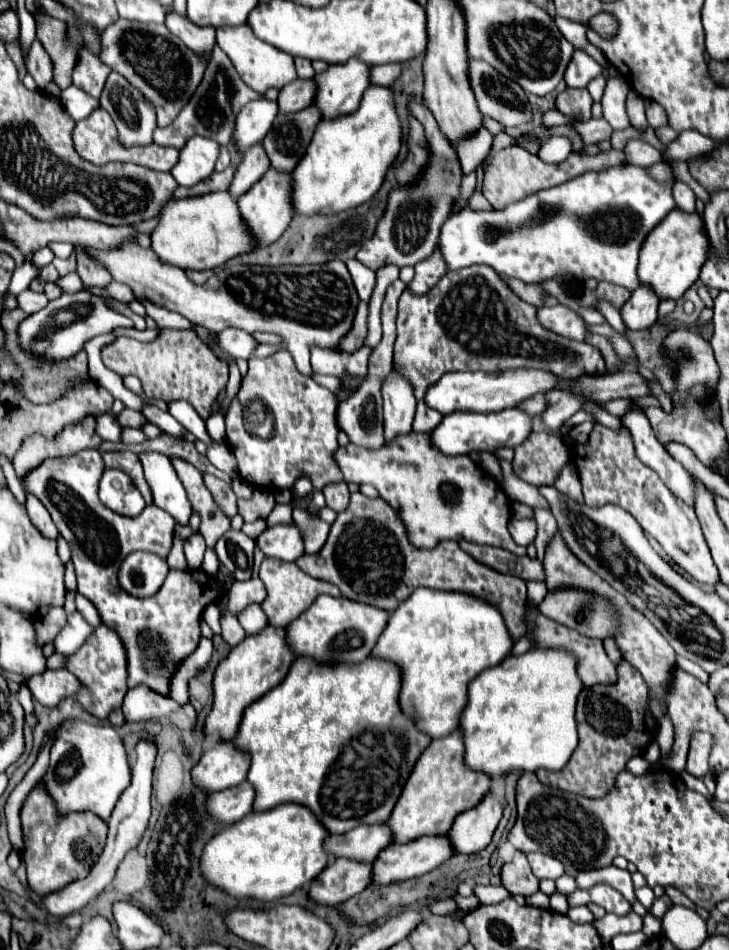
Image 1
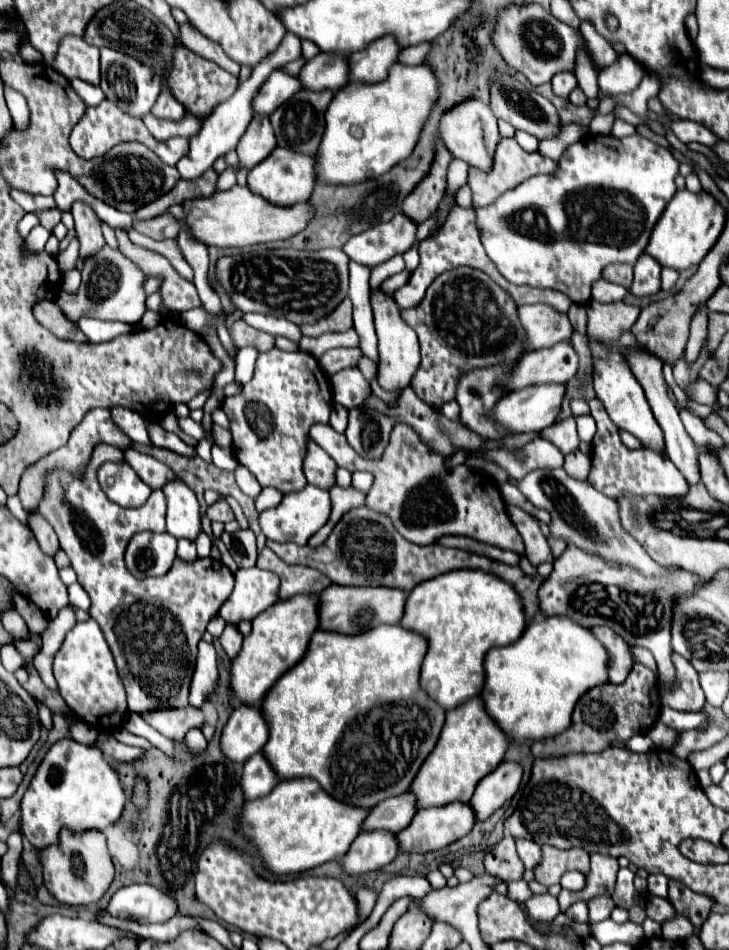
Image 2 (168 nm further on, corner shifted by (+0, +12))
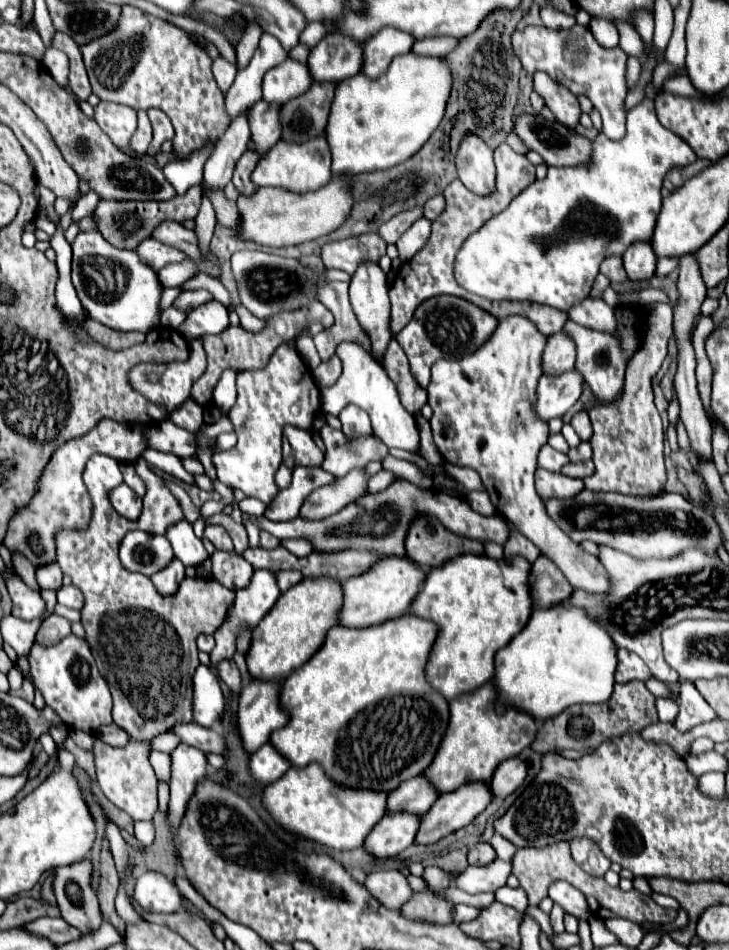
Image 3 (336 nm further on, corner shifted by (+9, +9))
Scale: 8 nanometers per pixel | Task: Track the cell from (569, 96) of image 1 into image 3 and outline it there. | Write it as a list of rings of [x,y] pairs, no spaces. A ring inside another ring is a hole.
[[[537,73],[533,77],[533,89],[543,97],[545,105],[551,109],[555,119],[567,129],[575,131],[581,117],[581,107],[577,97],[569,93],[569,89],[553,81],[547,73]]]

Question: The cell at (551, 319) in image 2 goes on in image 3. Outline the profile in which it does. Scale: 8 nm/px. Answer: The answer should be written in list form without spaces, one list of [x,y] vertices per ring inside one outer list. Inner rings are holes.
[[[521,315],[499,321],[493,335],[471,355],[457,361],[439,359],[431,367],[427,403],[433,409],[429,421],[433,441],[445,461],[475,469],[495,505],[497,515],[523,533],[549,557],[567,581],[585,593],[607,595],[609,575],[601,561],[571,541],[545,513],[545,503],[535,491],[535,469],[541,445],[549,439],[549,425],[533,411],[537,381],[543,375],[541,355],[547,337],[537,333]]]

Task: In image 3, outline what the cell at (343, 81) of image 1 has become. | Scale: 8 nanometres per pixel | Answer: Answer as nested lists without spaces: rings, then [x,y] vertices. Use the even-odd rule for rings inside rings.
[[[385,27],[379,33],[375,33],[373,37],[369,37],[363,43],[363,51],[365,51],[365,63],[363,63],[363,71],[367,77],[381,77],[393,57],[409,53],[413,47],[415,39],[413,35],[393,29],[393,27]]]

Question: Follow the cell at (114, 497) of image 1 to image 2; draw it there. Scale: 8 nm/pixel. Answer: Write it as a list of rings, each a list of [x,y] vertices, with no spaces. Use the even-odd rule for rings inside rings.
[[[126,460],[102,464],[98,470],[98,482],[106,496],[122,508],[142,506],[152,492]]]

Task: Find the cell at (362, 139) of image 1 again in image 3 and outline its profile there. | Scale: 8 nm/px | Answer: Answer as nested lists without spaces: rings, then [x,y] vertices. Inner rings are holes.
[[[415,53],[397,55],[389,65],[389,71],[379,79],[369,79],[365,77],[365,73],[357,73],[355,77],[337,83],[335,101],[331,105],[331,115],[325,129],[333,155],[333,167],[331,167],[333,175],[341,173],[359,175],[359,173],[381,171],[413,157],[431,137],[431,133],[439,127],[451,95],[451,87],[453,87],[453,75],[445,59],[423,57]]]

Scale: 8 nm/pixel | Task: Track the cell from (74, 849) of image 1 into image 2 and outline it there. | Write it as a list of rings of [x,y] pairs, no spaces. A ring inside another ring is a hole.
[[[60,830],[58,844],[38,850],[38,860],[44,868],[44,886],[60,904],[88,906],[102,898],[114,878],[114,866],[106,848],[102,830]]]

